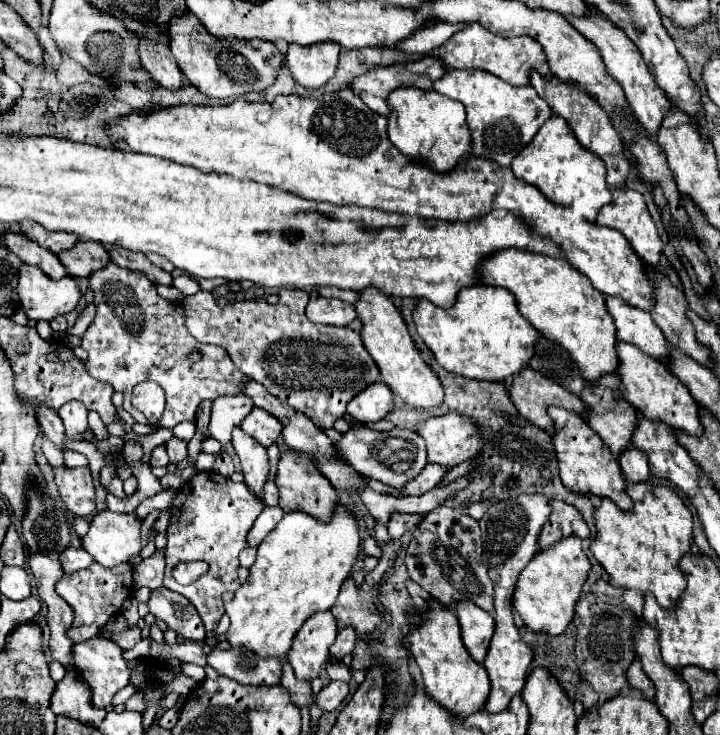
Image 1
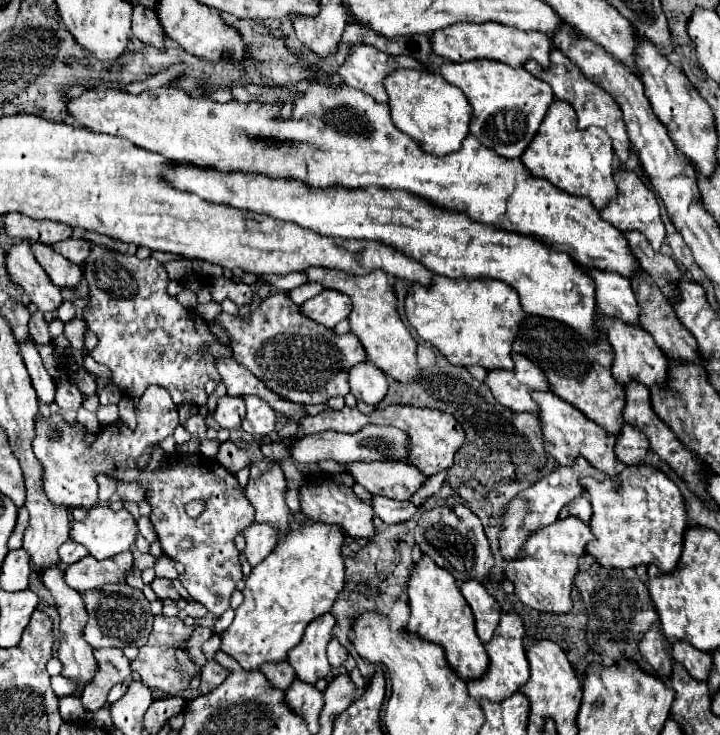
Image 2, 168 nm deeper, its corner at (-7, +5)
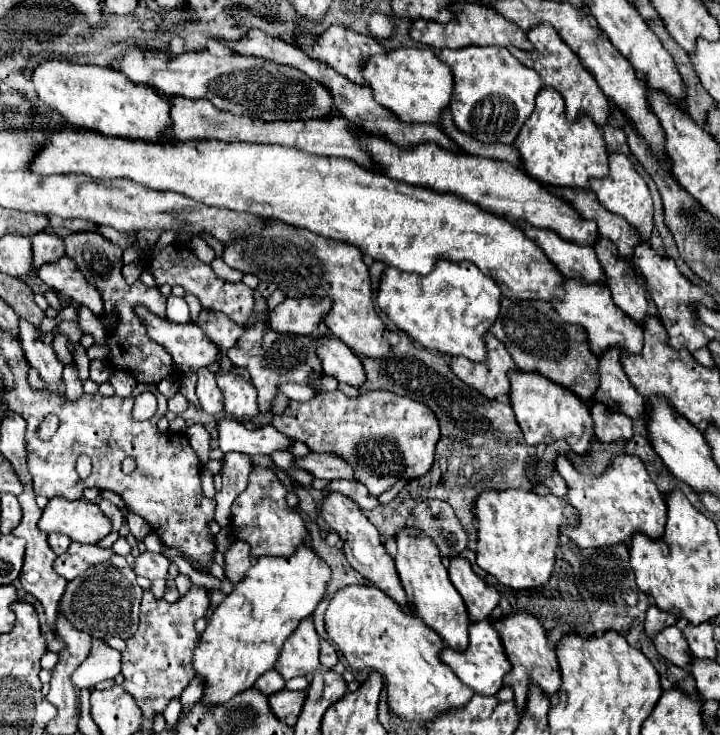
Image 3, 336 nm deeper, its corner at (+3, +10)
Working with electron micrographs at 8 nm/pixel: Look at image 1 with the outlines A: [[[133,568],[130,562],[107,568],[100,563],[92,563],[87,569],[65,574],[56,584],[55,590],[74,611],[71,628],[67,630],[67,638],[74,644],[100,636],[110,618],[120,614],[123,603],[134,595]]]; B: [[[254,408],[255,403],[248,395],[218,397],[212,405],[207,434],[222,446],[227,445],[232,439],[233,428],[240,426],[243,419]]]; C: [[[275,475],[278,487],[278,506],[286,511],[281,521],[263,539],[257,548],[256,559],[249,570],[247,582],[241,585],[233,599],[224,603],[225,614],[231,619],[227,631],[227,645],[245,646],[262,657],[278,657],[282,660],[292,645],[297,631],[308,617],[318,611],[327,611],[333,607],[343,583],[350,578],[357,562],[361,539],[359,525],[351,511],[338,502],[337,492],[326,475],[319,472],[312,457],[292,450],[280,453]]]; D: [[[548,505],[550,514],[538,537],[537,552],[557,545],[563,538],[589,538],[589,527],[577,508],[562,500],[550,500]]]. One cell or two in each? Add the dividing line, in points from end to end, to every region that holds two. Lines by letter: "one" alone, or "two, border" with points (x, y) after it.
A: one
B: one
C: two, border (337, 501), (333, 505), (332, 515), (327, 521), (319, 520), (300, 510), (286, 513)
D: one

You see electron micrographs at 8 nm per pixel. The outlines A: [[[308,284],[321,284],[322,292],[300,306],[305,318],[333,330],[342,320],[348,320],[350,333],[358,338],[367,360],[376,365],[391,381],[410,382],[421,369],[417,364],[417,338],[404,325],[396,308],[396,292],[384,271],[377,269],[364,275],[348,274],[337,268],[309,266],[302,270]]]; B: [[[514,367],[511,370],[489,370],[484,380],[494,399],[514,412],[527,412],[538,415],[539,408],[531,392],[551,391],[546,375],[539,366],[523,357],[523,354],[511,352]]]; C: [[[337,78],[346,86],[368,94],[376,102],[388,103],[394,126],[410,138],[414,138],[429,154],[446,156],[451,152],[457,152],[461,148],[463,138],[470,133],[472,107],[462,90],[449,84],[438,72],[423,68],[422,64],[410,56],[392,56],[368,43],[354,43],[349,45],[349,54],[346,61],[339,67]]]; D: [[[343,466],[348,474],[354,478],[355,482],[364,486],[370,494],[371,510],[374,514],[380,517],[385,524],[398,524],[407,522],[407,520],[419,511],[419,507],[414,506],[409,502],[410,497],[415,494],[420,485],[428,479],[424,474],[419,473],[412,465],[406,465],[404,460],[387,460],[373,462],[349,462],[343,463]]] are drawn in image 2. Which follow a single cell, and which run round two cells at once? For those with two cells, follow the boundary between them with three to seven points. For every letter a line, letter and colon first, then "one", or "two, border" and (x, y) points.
A: two, border (324, 289), (335, 289), (349, 297), (351, 309), (347, 318)
B: one
C: two, border (423, 68), (400, 67), (392, 69), (382, 79), (382, 85), (387, 94), (388, 102)
D: two, border (373, 495), (381, 494), (408, 501)

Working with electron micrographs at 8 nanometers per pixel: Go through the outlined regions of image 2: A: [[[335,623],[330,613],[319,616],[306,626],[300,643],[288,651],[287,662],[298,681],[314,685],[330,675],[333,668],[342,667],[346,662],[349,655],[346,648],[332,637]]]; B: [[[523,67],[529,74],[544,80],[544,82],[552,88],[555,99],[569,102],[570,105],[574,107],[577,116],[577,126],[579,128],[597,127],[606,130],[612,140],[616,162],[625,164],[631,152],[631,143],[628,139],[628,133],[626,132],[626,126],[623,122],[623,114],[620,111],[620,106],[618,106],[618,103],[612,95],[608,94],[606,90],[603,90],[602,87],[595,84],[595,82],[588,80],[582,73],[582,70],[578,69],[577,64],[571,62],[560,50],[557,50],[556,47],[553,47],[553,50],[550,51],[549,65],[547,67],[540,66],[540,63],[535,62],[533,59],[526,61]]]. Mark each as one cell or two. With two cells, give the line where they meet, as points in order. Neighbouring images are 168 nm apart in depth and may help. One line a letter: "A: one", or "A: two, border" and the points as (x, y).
A: two, border (332, 637), (327, 643), (326, 656), (327, 661), (333, 667)
B: one

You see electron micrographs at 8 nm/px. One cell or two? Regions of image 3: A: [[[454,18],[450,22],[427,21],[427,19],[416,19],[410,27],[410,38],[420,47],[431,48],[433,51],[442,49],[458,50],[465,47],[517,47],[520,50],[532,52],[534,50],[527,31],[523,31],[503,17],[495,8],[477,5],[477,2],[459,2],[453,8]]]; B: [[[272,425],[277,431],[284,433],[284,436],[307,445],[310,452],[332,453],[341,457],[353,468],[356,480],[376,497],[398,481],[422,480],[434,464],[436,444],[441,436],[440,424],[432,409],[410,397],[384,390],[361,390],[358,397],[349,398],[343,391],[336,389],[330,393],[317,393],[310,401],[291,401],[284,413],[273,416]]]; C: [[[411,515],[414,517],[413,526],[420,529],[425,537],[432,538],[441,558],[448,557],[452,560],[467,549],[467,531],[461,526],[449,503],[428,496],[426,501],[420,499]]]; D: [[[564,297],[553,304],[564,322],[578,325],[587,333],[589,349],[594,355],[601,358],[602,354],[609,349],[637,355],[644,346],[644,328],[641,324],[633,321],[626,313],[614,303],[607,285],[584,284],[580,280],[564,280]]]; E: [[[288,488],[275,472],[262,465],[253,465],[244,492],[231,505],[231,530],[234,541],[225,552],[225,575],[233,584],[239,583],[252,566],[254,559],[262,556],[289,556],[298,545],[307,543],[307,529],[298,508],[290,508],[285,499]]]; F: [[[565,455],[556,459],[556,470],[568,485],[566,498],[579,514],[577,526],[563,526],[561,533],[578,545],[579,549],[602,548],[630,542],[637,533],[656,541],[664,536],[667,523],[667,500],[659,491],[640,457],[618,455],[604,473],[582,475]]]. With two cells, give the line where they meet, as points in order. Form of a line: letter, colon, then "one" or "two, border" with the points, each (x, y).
A: one
B: one
C: one
D: one
E: two, border (234, 538), (237, 537), (244, 540), (248, 544), (250, 554), (254, 558)
F: one

